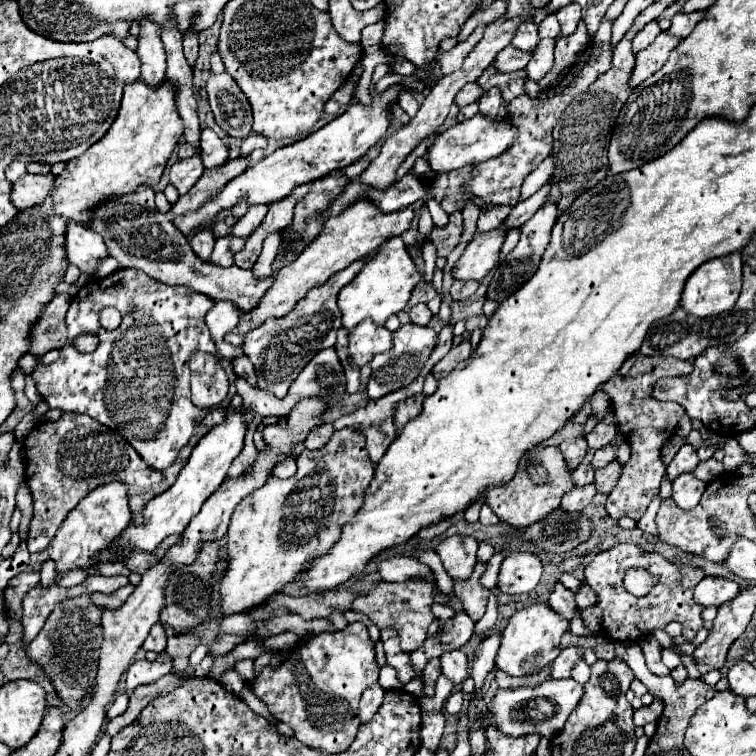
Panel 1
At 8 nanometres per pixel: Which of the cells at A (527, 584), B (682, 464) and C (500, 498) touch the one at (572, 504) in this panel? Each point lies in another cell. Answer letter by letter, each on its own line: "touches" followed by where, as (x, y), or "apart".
A: apart
B: apart
C: touches (564, 496)

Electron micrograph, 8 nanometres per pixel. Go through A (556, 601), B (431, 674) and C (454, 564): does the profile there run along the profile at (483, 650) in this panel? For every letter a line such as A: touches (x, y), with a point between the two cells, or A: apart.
A: apart
B: apart
C: apart

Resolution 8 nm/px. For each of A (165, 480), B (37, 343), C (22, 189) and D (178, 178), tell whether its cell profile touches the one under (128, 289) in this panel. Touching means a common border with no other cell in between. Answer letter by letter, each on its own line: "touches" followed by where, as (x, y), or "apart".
A: touches (92, 419)
B: touches (66, 324)
C: apart
D: apart

